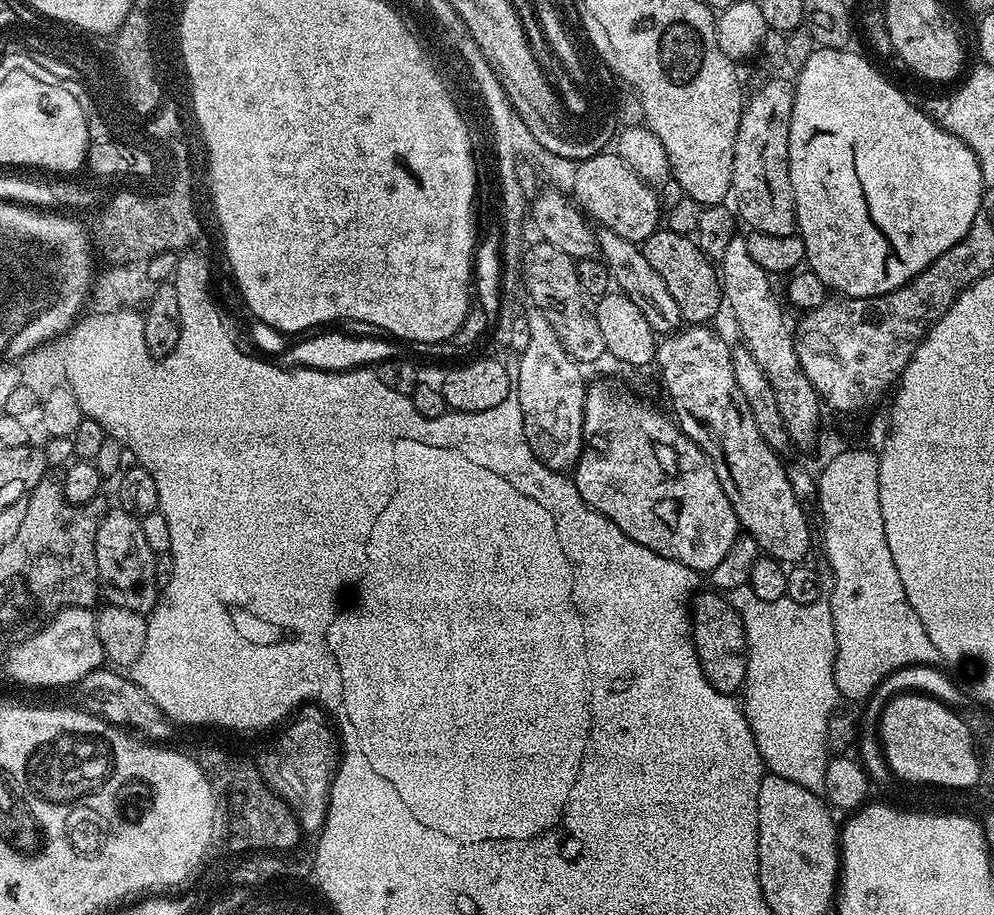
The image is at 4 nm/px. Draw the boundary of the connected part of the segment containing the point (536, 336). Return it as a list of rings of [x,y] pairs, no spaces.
[[[529,311],[525,320],[530,332],[529,345],[519,353],[518,368],[514,370],[514,394],[519,399],[522,409],[523,433],[527,444],[543,464],[552,471],[566,472],[575,467],[581,454],[584,435],[584,404],[587,392],[586,379],[582,376],[583,369],[575,360],[566,354],[565,348],[558,341],[554,328],[540,312]]]

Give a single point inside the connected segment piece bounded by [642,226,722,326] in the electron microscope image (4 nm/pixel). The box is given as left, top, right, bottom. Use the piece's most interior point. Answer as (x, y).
(693, 280)

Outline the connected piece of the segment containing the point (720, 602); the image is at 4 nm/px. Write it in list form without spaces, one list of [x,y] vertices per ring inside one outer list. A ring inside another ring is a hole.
[[[716,590],[701,591],[690,604],[692,645],[696,647],[702,674],[714,690],[736,694],[745,687],[748,679],[748,639],[739,610],[727,595]]]

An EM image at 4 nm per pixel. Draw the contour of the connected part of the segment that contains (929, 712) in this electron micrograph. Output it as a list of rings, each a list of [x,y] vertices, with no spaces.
[[[901,694],[893,696],[884,708],[884,713],[880,715],[880,742],[884,746],[884,756],[888,759],[888,767],[897,777],[916,776],[916,780],[940,780],[943,784],[969,784],[972,776],[976,776],[976,760],[972,760],[972,744],[968,744],[968,732],[964,732],[964,724],[960,720],[952,720],[944,708],[937,704],[928,704],[928,700],[916,700],[911,694]]]

